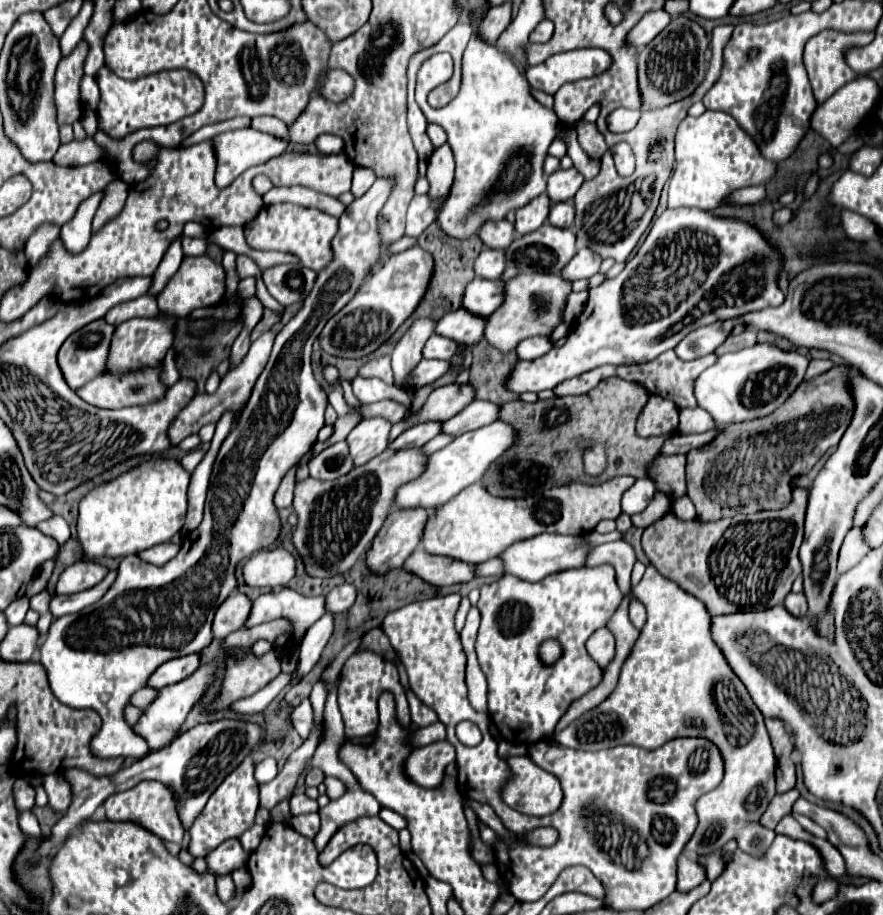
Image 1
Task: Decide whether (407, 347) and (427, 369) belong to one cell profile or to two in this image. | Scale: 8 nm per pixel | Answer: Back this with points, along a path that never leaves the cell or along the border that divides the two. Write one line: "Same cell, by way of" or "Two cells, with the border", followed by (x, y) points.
Two cells, with the border (417, 389), (417, 387), (413, 387), (408, 383), (414, 368), (423, 359)

